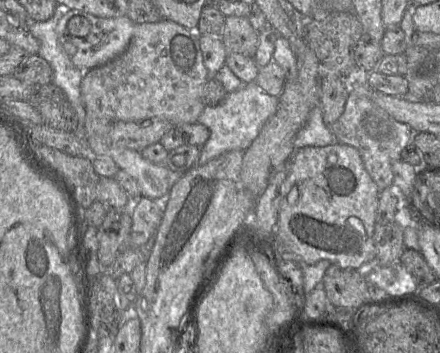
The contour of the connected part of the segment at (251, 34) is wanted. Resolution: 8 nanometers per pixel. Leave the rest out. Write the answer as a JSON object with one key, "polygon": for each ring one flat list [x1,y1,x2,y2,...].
{"polygon":[[227,16,224,31,220,37,228,52,235,52,247,57,254,57,259,42,257,32,245,16]]}

